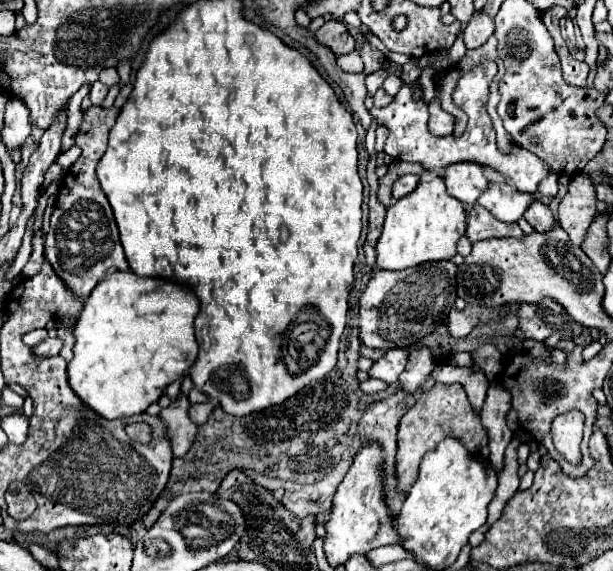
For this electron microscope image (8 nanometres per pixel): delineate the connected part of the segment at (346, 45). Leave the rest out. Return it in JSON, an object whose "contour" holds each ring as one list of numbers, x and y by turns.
{"contour":[[329,20,329,22,325,22,325,24,317,30,315,40,317,40,321,46,329,48,335,56,343,56,343,54,353,52,353,44,355,44,353,36,347,32,347,28,345,28,339,20]]}

